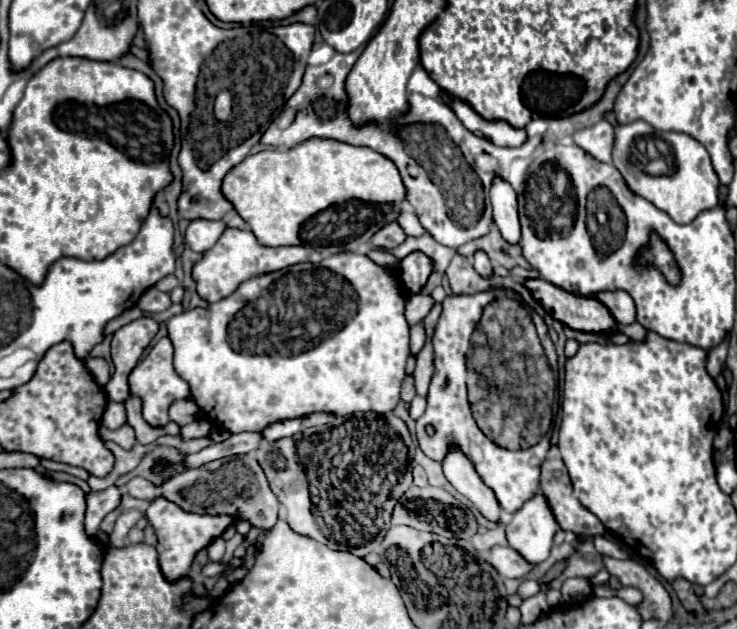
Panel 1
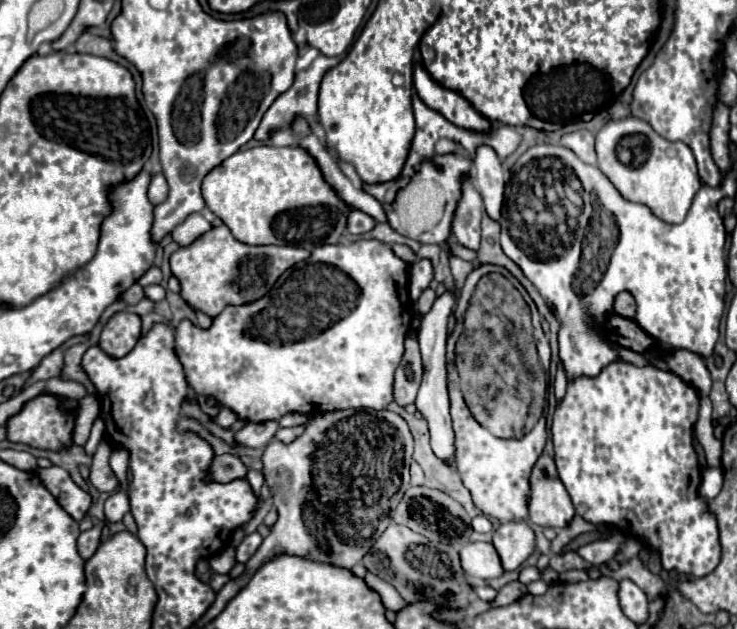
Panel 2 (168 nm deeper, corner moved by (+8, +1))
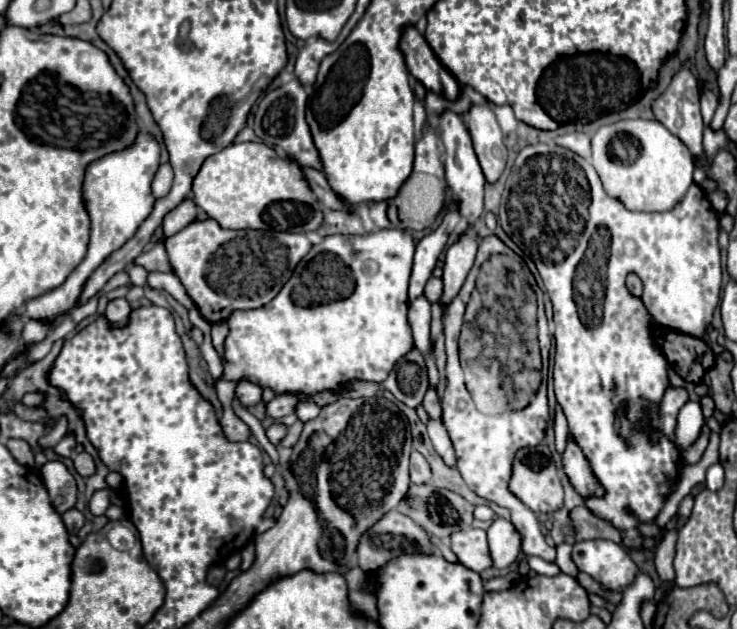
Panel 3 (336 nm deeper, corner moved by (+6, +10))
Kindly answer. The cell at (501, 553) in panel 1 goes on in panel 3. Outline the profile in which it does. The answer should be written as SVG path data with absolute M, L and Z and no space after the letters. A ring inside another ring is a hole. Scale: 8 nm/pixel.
M465 529L451 535L451 549L459 563L481 573L491 567L491 555L487 553L487 535L483 529Z

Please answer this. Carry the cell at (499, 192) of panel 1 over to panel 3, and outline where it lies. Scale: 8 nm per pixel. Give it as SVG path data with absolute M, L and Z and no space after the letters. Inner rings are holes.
M487 103L471 105L467 113L467 127L473 139L473 149L489 183L495 183L505 169L507 149L505 135L495 119L493 109Z

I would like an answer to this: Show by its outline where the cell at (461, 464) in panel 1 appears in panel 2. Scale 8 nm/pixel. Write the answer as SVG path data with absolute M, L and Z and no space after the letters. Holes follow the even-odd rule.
M445 292L435 300L431 306L429 314L423 316L421 328L417 332L419 346L421 346L421 356L423 356L423 382L417 392L415 406L423 414L423 418L429 424L429 434L431 434L431 448L437 454L437 458L445 464L455 464L455 432L449 416L449 394L447 394L447 370L445 370L445 338L447 338L447 322L449 314L453 308L455 296L453 292Z

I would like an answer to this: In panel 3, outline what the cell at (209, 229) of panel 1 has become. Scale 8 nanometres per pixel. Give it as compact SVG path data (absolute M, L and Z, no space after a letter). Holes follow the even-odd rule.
M191 197L183 199L175 209L171 209L163 217L163 233L165 233L165 237L175 235L179 229L183 229L191 221L195 221L195 211L197 211L197 205L195 205L195 201Z

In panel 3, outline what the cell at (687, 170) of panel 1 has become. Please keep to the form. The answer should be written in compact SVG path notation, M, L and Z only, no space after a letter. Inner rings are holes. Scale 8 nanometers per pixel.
M627 119L601 127L591 139L591 151L591 165L601 177L605 193L619 199L629 211L667 211L683 199L683 193L687 193L693 183L693 155L659 121ZM617 133L629 133L639 141L639 157L633 163L611 159L609 143Z

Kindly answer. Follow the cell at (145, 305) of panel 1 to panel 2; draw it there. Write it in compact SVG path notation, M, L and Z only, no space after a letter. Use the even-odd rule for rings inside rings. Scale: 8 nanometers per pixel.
M133 284L123 296L123 302L125 304L137 304L137 302L141 302L143 298L145 298L145 292L143 292L143 286L139 286L139 284Z

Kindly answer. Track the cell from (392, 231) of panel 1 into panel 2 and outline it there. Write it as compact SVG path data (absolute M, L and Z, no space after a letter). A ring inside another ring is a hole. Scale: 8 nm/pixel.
M353 208L353 214L349 216L349 232L351 234L365 234L365 232L371 232L373 228L375 228L375 220L369 218L365 212Z

